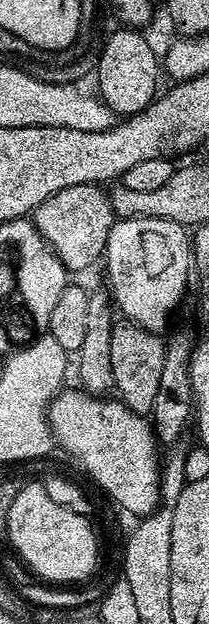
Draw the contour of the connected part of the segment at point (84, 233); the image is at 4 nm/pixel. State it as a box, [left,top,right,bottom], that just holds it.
[32,184,116,272]

